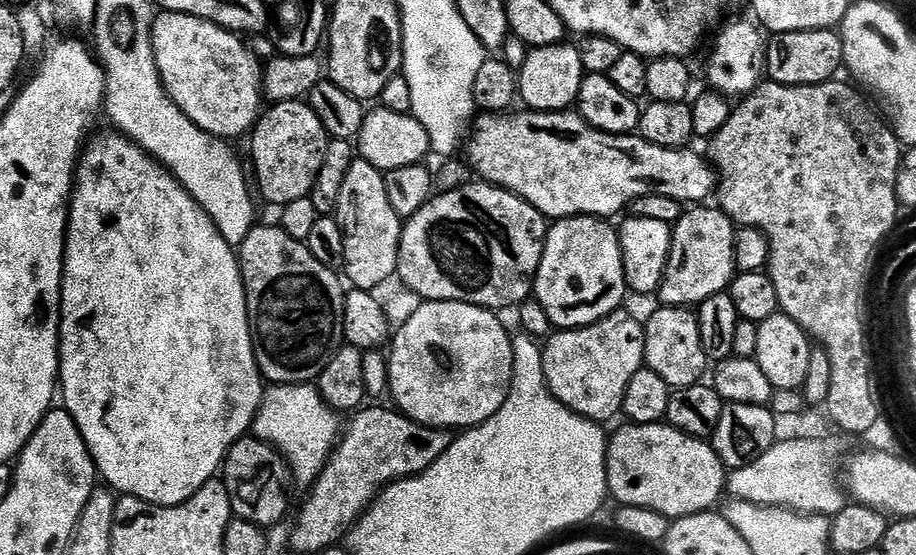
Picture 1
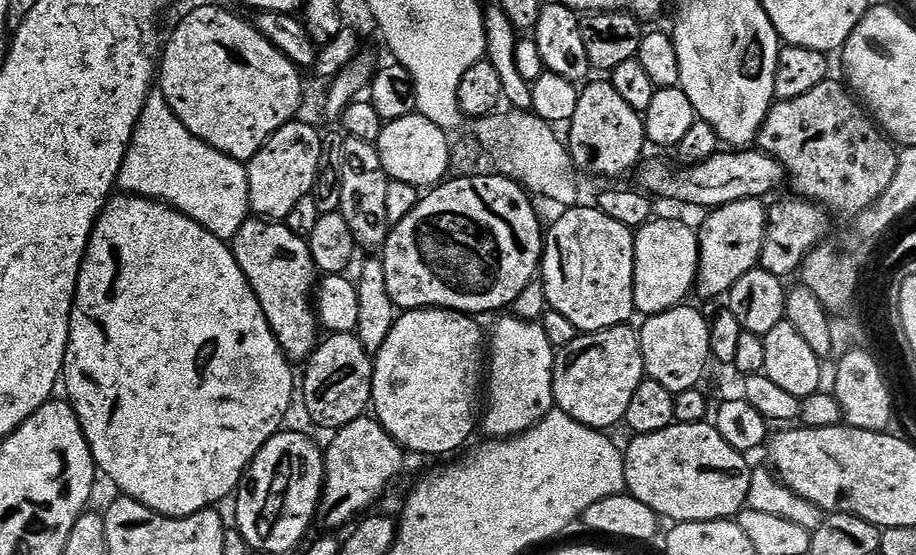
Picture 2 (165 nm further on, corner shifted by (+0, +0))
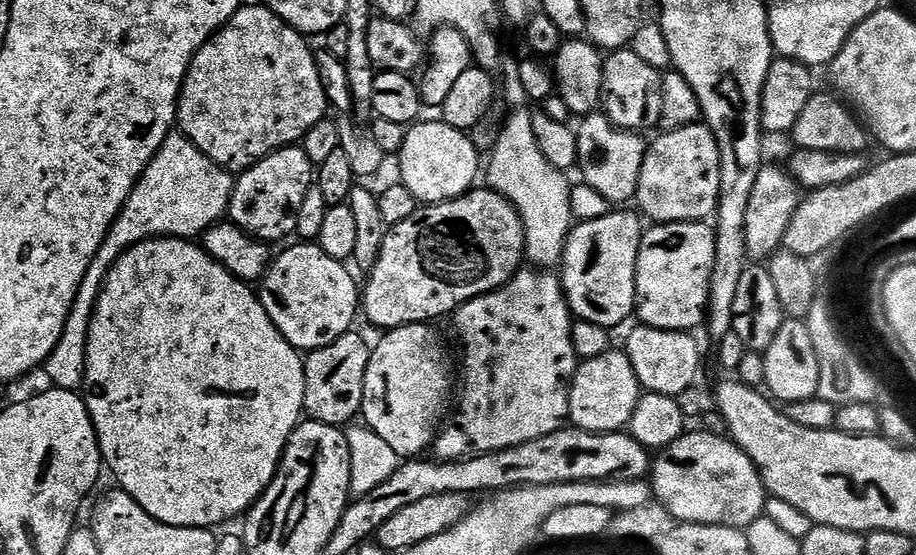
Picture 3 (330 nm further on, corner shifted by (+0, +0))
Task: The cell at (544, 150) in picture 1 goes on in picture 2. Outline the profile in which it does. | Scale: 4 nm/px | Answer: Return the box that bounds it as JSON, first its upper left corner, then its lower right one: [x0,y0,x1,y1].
[639,150,786,210]

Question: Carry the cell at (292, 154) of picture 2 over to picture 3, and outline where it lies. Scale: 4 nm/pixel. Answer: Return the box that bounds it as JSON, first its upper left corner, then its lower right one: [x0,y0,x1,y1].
[228,147,314,240]

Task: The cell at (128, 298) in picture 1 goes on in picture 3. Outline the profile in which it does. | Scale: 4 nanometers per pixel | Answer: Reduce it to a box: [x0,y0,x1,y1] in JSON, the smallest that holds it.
[83,236,305,529]

